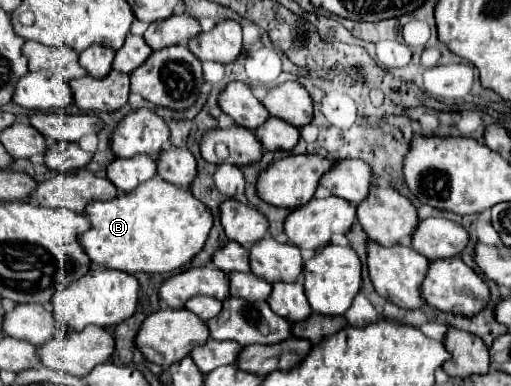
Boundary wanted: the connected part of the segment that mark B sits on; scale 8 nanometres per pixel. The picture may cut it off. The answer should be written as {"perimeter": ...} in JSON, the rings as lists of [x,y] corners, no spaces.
{"perimeter":[[[150,179],[138,185],[138,189],[118,193],[108,201],[90,201],[84,209],[84,215],[90,219],[90,229],[80,233],[80,245],[86,249],[92,265],[126,273],[170,273],[184,267],[202,249],[212,227],[210,211],[190,191],[184,191],[162,179]]]}

